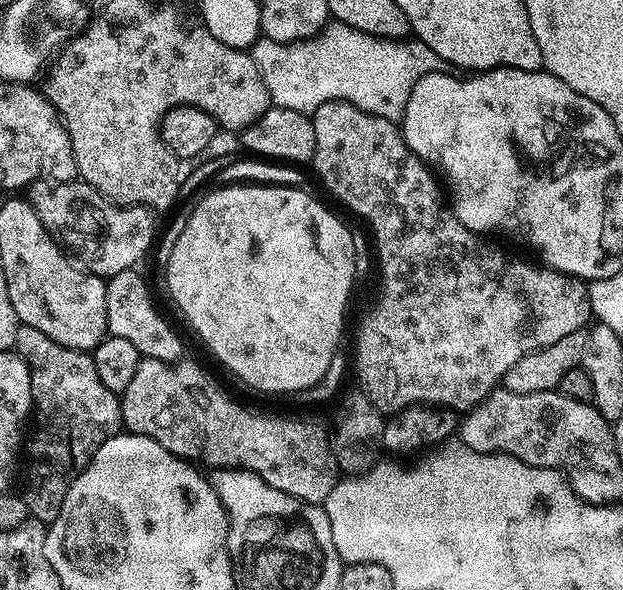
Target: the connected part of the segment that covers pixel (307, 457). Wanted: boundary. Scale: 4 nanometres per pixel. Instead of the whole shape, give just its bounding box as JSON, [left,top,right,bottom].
[120,358,338,505]

